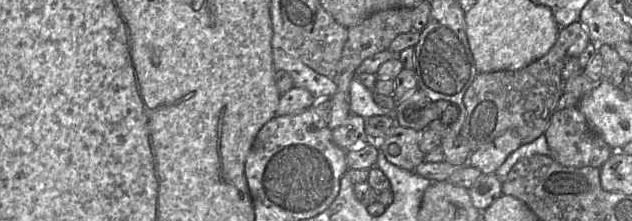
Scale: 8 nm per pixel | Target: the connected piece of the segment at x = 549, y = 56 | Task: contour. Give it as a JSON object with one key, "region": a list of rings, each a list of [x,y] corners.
{"region":[[[580,21],[573,22],[560,28],[555,44],[547,54],[526,67],[515,71],[478,73],[463,98],[466,119],[461,134],[468,140],[471,152],[506,131],[515,131],[522,144],[531,143],[543,135],[564,93],[562,70],[566,60],[579,57],[590,41],[585,26]]]}

